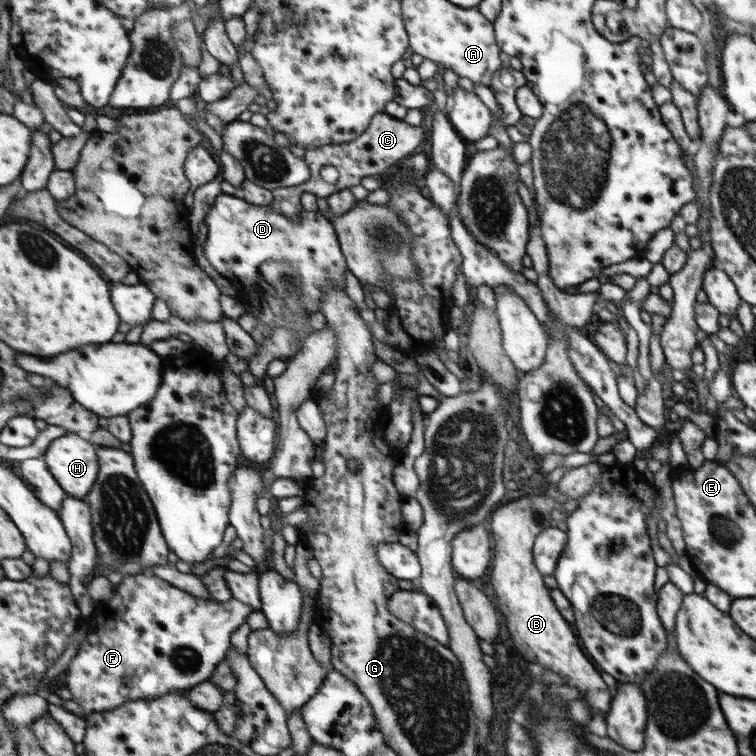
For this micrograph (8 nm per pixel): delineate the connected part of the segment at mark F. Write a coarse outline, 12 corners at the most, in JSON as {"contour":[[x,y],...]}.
{"contour":[[123,577],[67,667],[86,715],[204,682],[253,612]]}

